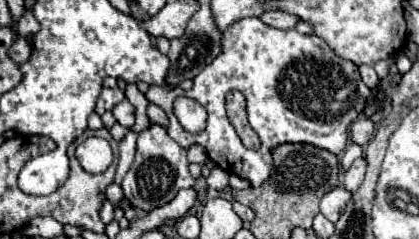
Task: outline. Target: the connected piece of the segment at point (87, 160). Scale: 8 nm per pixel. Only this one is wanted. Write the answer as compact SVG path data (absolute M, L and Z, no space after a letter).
M89 137L75 151L81 167L90 173L102 173L113 161L113 152L108 141Z

